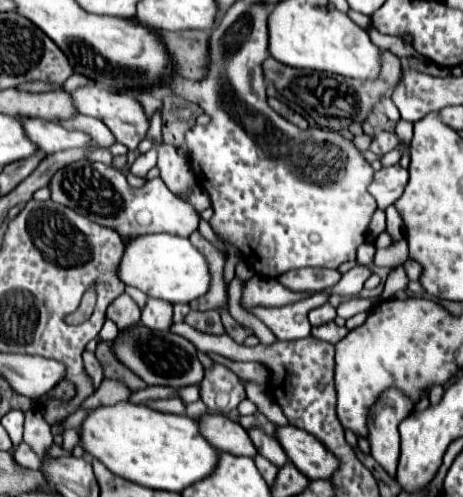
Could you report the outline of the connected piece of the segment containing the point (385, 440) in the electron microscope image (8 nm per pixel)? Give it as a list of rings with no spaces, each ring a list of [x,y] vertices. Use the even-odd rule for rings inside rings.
[[[386,389],[368,415],[368,443],[370,455],[390,473],[396,475],[400,455],[398,425],[414,409],[414,401],[400,389]]]

